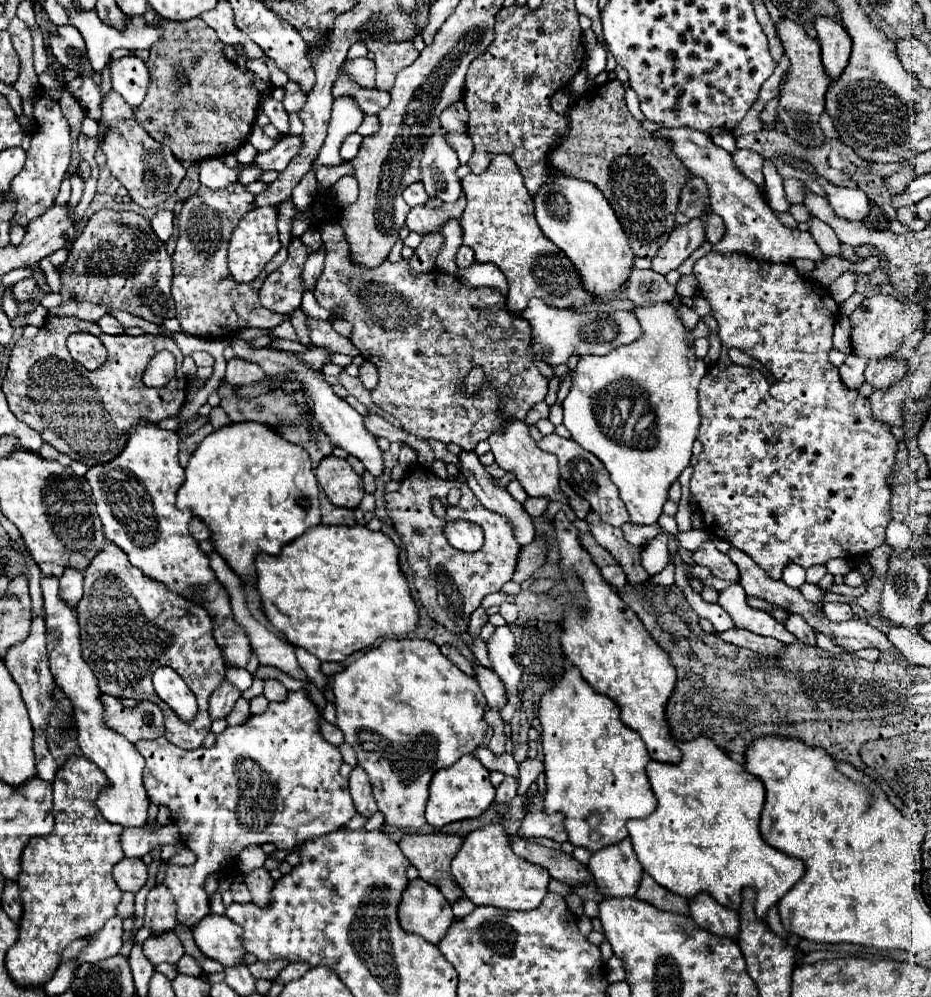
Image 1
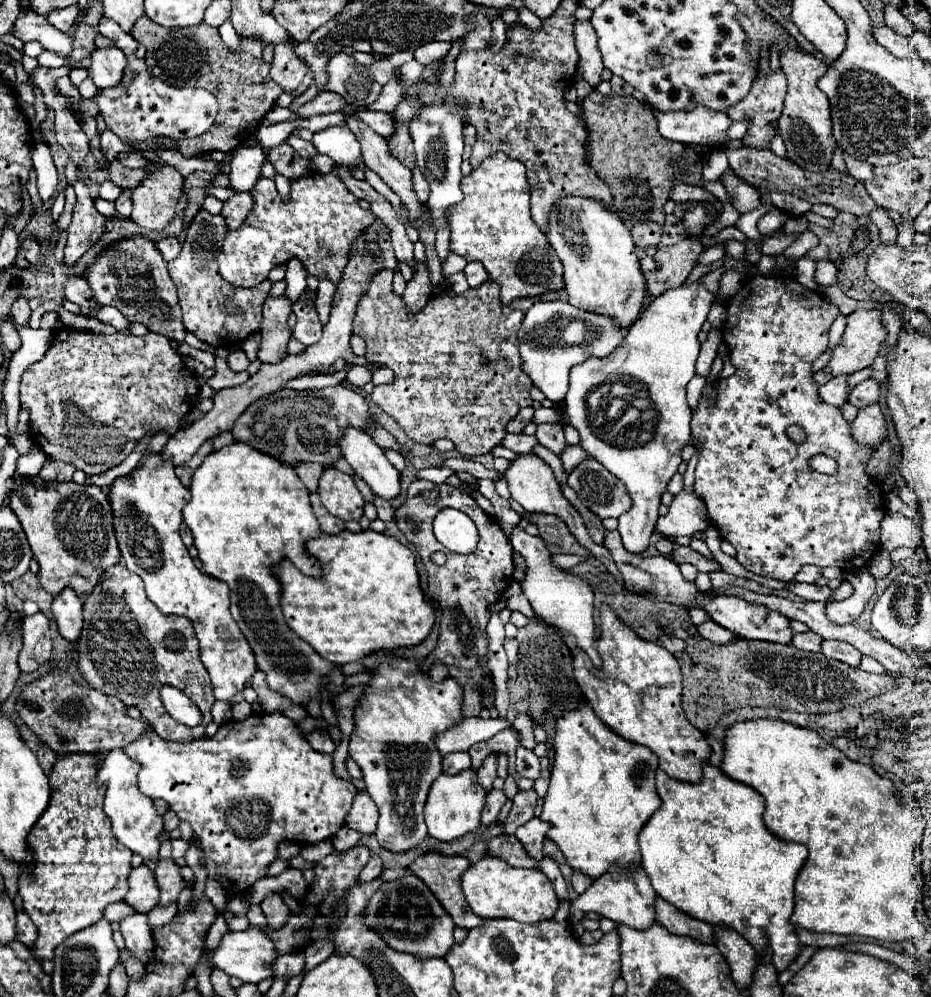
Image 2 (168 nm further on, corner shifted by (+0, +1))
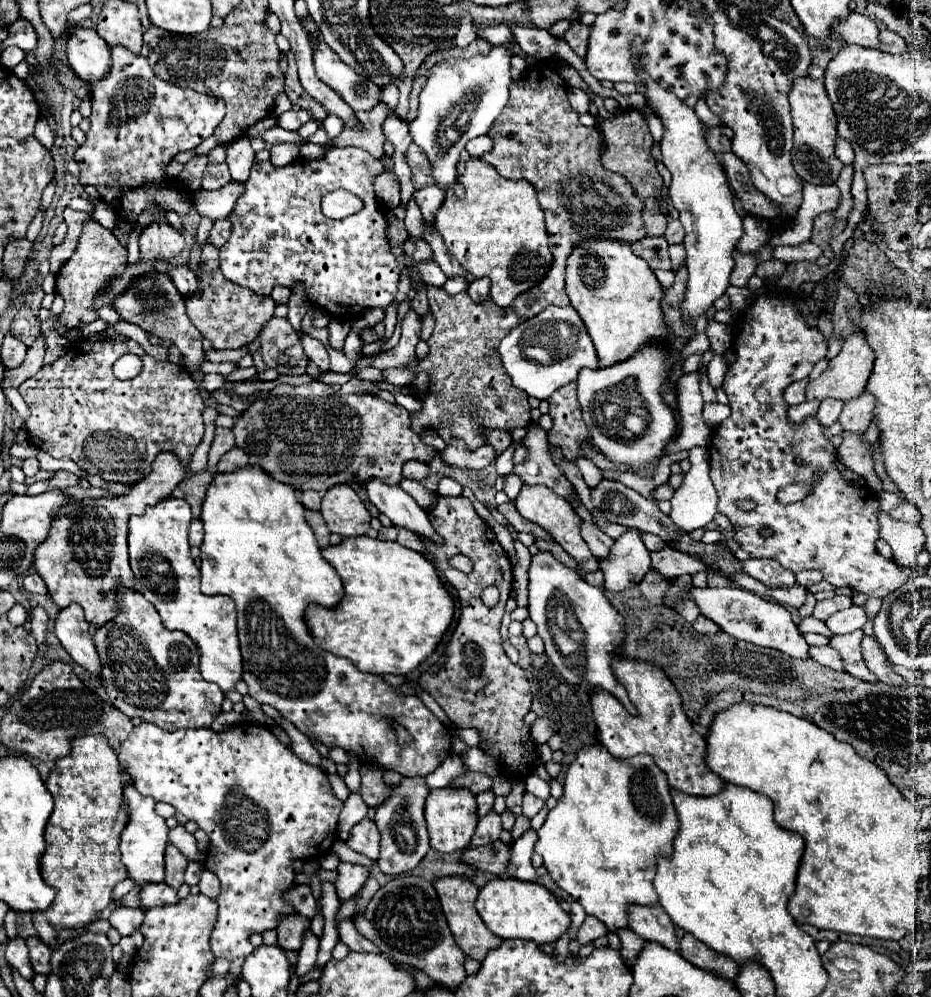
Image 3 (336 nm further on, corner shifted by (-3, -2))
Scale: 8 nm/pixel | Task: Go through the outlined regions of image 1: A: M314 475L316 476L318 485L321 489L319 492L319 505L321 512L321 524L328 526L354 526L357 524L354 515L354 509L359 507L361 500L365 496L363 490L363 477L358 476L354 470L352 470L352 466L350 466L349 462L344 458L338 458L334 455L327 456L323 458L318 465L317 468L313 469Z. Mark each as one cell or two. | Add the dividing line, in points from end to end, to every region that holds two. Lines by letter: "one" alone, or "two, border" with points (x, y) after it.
A: two, border (321, 491), (336, 506), (353, 509)

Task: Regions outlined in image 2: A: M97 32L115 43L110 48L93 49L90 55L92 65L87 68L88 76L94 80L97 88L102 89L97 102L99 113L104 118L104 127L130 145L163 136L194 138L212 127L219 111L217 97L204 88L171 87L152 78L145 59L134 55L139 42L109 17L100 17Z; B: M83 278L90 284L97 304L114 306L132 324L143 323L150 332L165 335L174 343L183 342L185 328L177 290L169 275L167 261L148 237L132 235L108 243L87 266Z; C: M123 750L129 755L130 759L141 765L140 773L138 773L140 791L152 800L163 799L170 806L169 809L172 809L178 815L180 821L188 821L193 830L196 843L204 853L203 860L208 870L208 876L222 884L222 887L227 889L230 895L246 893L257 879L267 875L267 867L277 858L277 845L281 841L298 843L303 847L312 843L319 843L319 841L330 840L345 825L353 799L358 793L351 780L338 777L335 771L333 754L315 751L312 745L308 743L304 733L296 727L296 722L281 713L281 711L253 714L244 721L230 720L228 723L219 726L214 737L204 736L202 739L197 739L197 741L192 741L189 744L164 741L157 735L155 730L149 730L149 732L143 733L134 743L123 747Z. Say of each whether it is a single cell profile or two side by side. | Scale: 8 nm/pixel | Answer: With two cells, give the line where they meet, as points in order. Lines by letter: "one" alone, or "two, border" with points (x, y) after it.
A: two, border (114, 46), (125, 55), (127, 65), (121, 82), (102, 90)
B: one
C: one

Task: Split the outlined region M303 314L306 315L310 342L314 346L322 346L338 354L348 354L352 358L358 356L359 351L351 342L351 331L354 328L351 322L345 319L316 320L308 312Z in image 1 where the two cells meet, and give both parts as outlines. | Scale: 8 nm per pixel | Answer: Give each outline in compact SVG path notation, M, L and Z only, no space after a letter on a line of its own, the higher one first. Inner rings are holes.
M303 312L303 314L306 315L310 342L314 346L322 346L338 354L348 354L352 358L358 356L359 351L352 344L351 339L337 334L329 320L316 320L308 312Z
M331 319L330 320L330 324L332 324L332 327L334 328L334 330L336 331L337 334L340 334L342 336L344 336L344 338L349 338L351 339L351 334L352 334L352 330L353 330L353 326L351 322L348 322L347 320L343 319Z

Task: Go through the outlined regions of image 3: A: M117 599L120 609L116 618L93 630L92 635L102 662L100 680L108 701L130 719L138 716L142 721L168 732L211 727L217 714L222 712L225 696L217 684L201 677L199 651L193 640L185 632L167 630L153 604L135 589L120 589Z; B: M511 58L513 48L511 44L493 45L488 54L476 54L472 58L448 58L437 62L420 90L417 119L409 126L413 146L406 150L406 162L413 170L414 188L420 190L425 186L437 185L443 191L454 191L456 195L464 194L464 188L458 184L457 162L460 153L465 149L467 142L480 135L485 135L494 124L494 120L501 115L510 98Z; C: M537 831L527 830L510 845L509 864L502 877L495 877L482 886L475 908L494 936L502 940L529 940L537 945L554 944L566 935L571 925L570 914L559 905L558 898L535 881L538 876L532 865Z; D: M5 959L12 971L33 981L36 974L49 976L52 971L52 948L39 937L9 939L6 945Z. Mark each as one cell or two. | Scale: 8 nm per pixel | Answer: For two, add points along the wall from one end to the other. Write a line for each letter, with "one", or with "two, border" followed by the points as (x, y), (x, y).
A: one
B: two, border (413, 146), (418, 146), (428, 159), (431, 174), (436, 184)
C: two, border (503, 876), (519, 879), (534, 882)
D: two, border (26, 940), (28, 958), (32, 969), (36, 973)

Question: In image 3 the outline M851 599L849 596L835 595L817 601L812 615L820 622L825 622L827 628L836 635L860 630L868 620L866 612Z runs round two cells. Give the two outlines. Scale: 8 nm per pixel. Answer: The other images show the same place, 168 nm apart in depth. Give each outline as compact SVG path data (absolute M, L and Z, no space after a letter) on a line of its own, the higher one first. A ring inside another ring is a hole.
M835 595L832 598L817 601L812 615L820 622L826 622L831 615L839 612L839 610L851 607L854 604L851 599L849 596Z
M854 603L851 607L839 610L839 612L831 615L825 624L833 634L849 634L860 630L864 626L863 624L868 620L865 614L862 606Z

